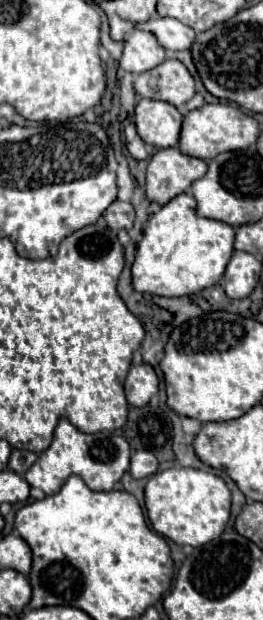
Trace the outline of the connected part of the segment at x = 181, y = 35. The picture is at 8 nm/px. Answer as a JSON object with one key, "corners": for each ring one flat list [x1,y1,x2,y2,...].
{"corners":[[152,18,136,28,152,30,158,42,168,50,190,50,196,40,196,32,174,18]]}

